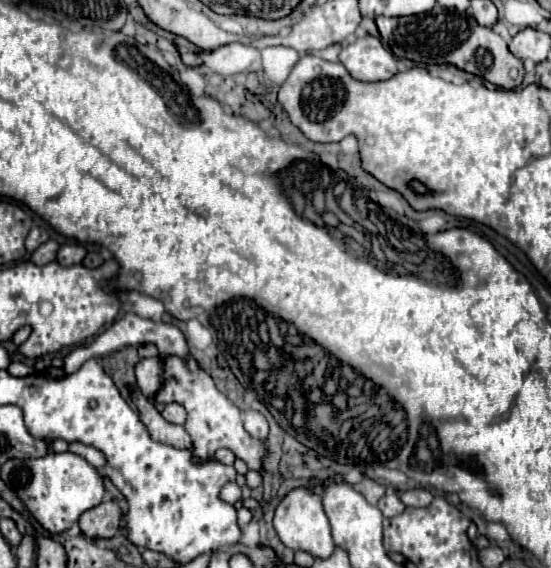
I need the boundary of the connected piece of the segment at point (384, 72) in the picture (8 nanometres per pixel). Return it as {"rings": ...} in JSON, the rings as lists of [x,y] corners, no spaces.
{"rings":[[[372,35],[344,45],[340,51],[340,63],[358,81],[384,81],[398,73],[396,57]]]}

